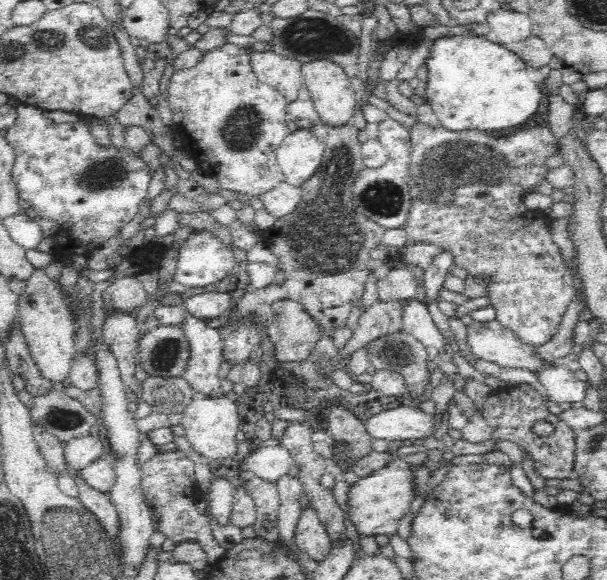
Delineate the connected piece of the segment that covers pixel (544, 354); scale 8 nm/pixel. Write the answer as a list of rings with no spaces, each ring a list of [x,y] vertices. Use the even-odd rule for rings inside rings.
[[[575,286],[575,296],[567,312],[562,316],[560,326],[554,338],[545,342],[542,346],[536,347],[536,352],[540,355],[540,359],[548,359],[548,361],[556,361],[564,358],[572,353],[574,346],[574,326],[578,324],[580,315],[588,308],[588,302],[583,287]]]

